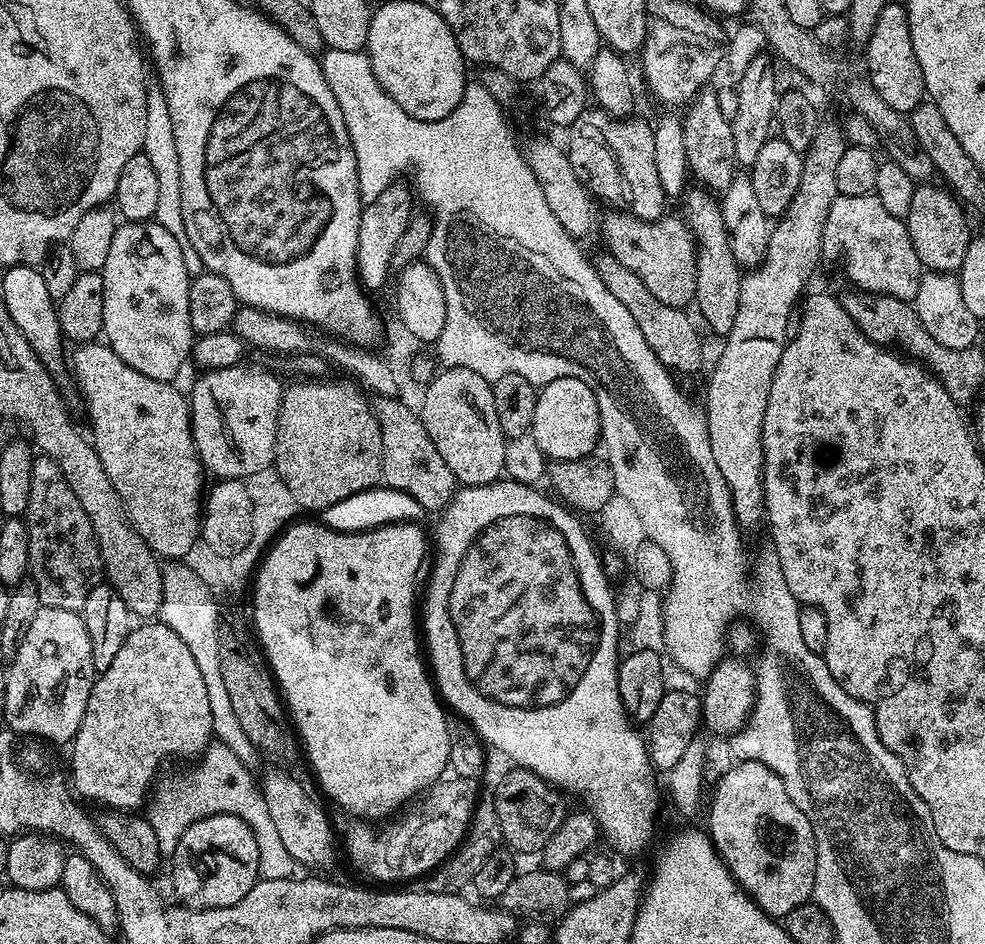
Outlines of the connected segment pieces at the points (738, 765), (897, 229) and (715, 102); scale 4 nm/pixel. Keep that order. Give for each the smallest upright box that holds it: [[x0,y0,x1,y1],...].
[[706,760,816,918],[820,194,926,302],[682,90,736,192]]

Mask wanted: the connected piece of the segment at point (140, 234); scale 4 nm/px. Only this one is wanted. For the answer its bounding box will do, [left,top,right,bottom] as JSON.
[101,221,195,381]

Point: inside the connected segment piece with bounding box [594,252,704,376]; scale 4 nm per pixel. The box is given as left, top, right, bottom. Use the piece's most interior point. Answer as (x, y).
(668, 330)

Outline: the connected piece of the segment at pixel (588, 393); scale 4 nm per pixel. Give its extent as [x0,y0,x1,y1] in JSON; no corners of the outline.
[531,378,600,461]

